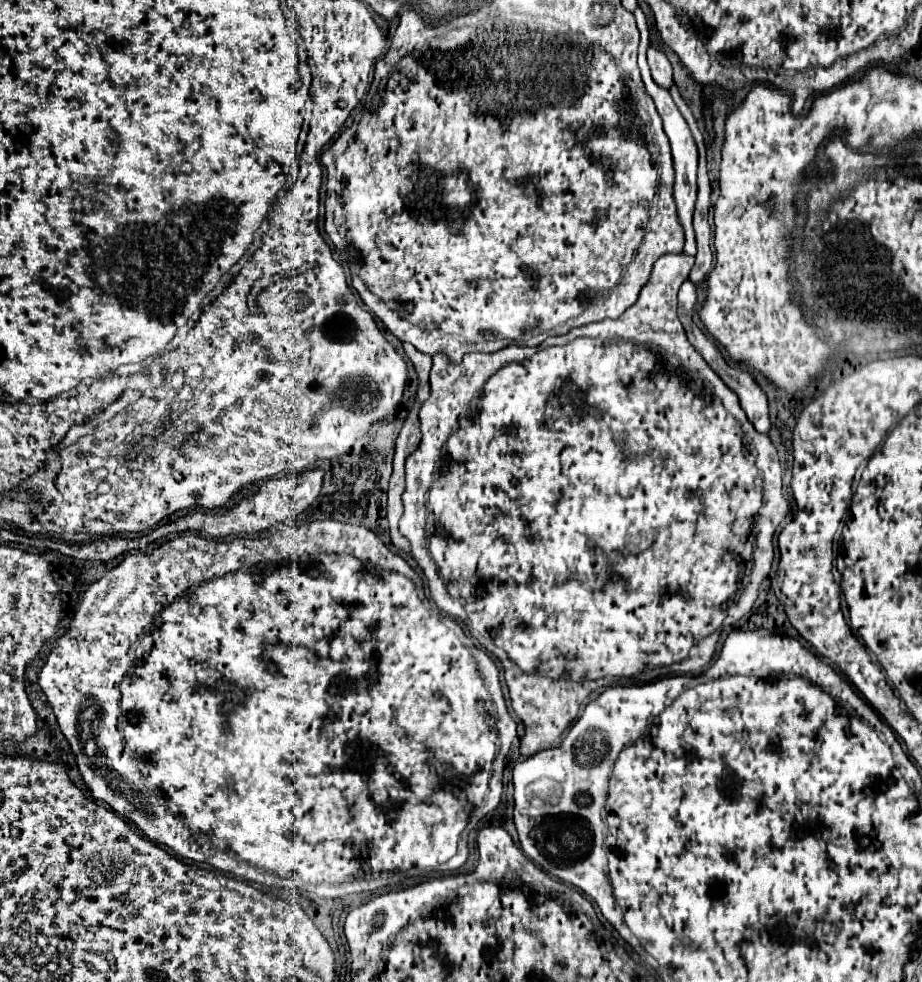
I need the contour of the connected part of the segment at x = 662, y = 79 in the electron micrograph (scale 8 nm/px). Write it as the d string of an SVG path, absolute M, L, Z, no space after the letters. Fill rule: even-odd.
M650 46L648 48L648 64L650 64L650 70L652 70L654 82L670 88L672 86L672 66L670 66L666 54L662 50Z

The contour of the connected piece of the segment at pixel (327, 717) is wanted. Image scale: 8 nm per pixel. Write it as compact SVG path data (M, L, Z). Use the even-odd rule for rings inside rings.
M316 520L306 524L296 522L296 530L282 530L272 534L272 538L234 538L216 542L184 532L152 552L128 554L116 568L106 572L84 592L68 630L54 642L48 660L40 670L38 684L44 690L56 714L56 722L76 756L76 764L86 782L86 790L80 789L88 798L114 810L124 820L130 820L127 822L132 828L136 824L134 830L140 836L157 845L164 844L159 846L178 860L190 860L190 866L226 872L223 874L237 880L244 878L242 881L247 880L245 882L264 893L298 904L318 930L321 930L319 923L324 924L324 938L336 961L336 952L340 952L336 947L341 944L335 938L332 917L319 913L313 903L310 905L310 901L298 893L297 888L314 892L320 898L344 898L345 895L374 892L388 886L394 876L411 877L422 870L455 871L465 864L469 857L470 819L481 821L500 804L504 762L512 742L516 740L516 722L508 714L498 674L498 666L486 652L474 646L462 626L430 604L424 596L422 580L410 564L390 552L372 530L336 520Z

